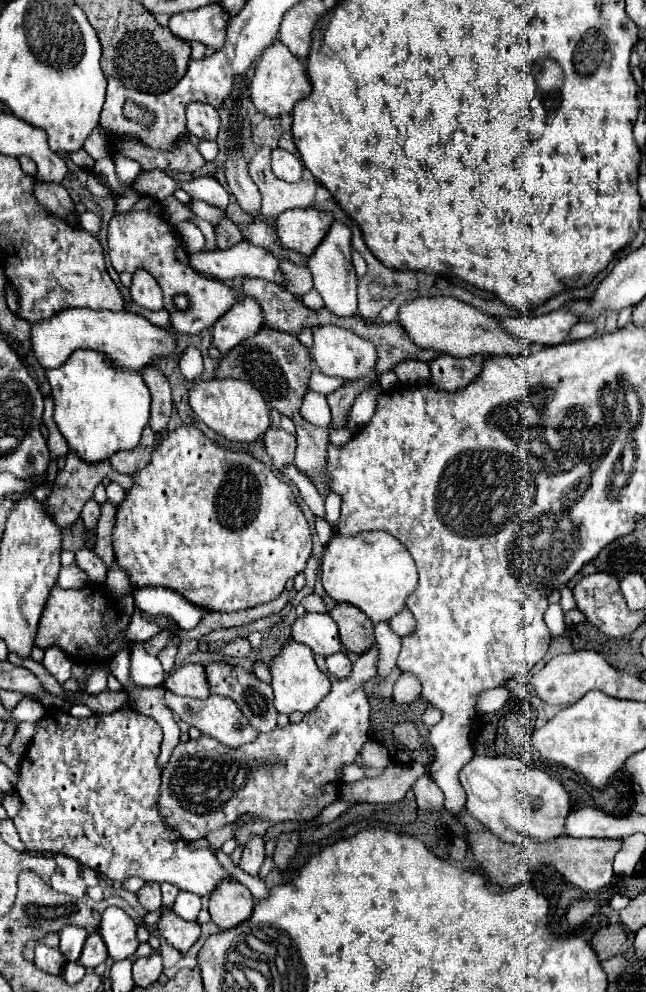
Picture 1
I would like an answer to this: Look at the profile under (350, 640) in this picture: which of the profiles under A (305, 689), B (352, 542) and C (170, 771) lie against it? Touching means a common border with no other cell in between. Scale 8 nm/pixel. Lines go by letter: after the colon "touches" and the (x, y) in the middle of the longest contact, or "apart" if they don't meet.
A: apart
B: touches (359, 610)
C: touches (367, 650)

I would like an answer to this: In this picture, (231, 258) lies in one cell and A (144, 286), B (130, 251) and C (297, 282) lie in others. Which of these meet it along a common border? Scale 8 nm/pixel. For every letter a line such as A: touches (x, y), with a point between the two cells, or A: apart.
A: apart
B: touches (204, 274)
C: touches (281, 272)

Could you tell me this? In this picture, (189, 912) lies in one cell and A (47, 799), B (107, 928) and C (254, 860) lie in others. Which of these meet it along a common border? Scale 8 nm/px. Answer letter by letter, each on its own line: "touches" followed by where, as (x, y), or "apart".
A: touches (191, 892)
B: apart
C: apart

